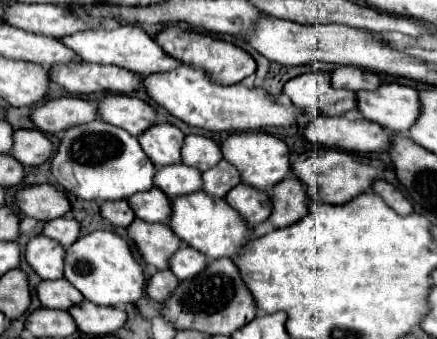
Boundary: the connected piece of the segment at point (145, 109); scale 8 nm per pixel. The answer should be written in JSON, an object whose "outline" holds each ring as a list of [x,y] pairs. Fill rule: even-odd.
{"outline":[[[109,94],[99,102],[103,122],[119,126],[133,136],[141,136],[147,128],[159,124],[157,112],[141,98],[127,94]]]}

